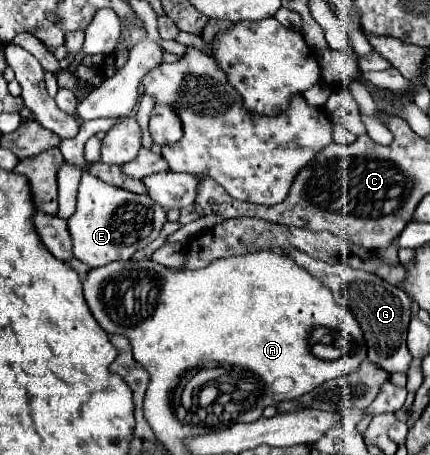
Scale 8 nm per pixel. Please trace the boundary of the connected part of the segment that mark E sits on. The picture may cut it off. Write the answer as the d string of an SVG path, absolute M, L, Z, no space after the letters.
M83 172L77 192L77 210L67 220L73 240L73 256L91 268L109 264L113 260L129 260L137 250L145 248L159 236L165 220L165 210L153 204L147 194L133 194L115 188L97 180L89 172Z

